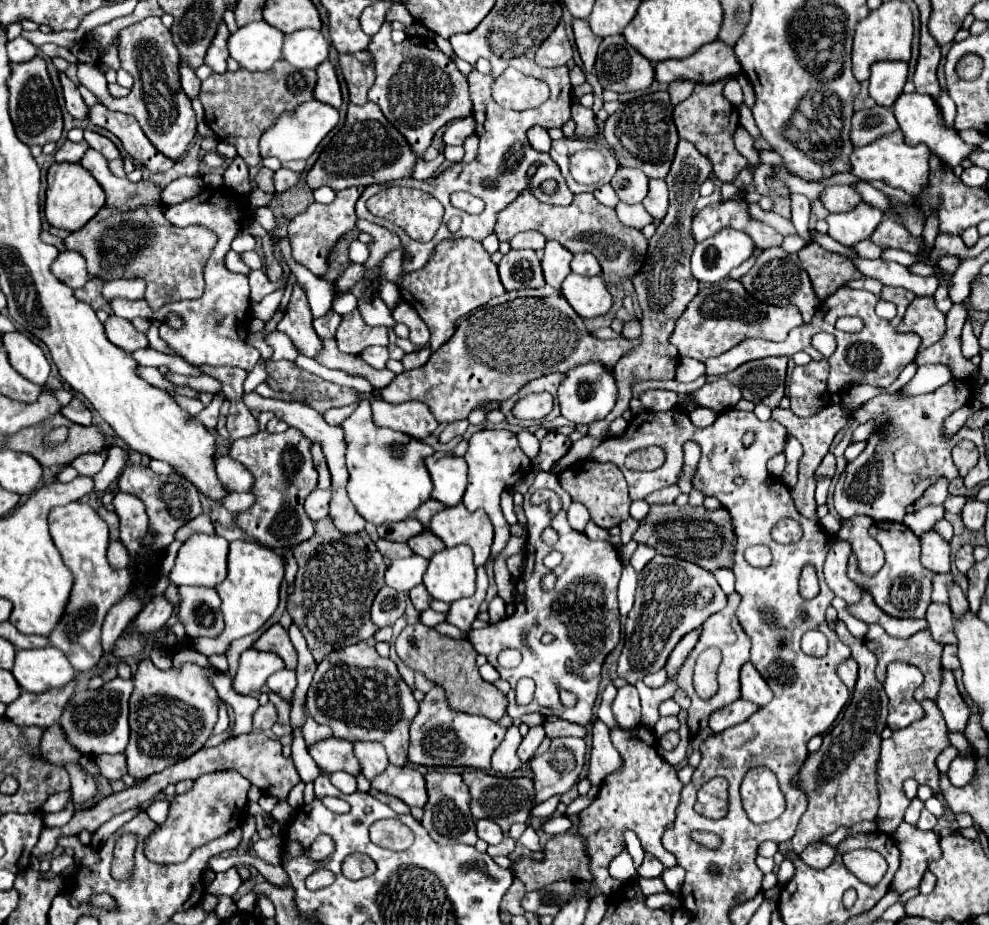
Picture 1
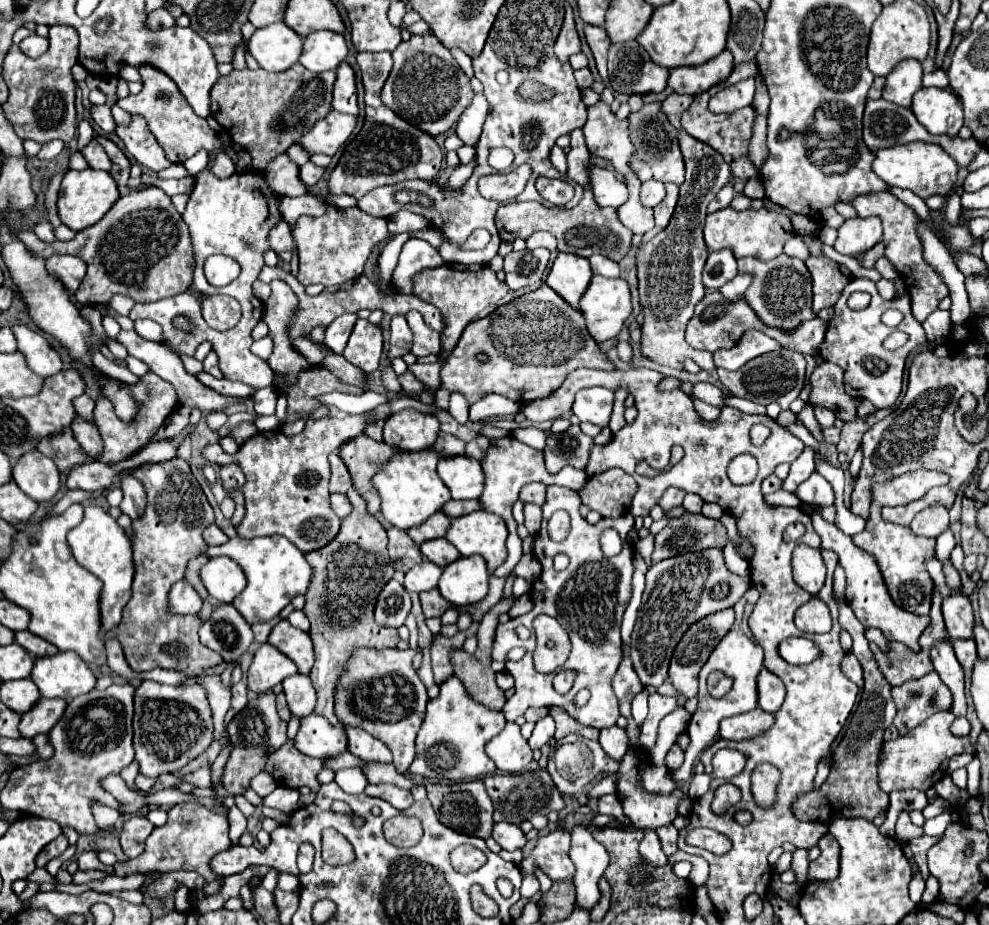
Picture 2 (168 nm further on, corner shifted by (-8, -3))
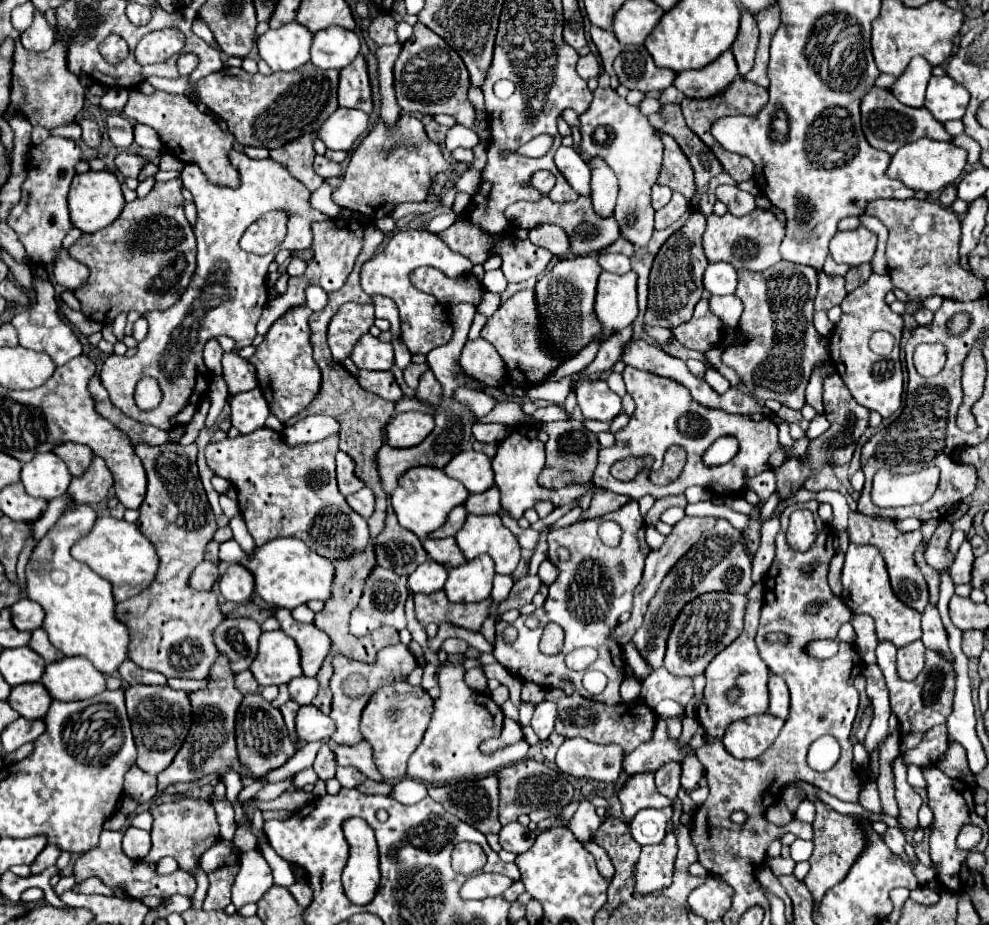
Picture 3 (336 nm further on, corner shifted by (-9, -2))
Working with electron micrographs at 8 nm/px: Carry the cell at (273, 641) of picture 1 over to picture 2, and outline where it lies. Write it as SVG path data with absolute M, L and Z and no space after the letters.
M280 619L274 625L268 641L280 651L286 651L286 655L296 663L300 673L304 675L310 673L314 665L314 649L312 649L312 639L308 633L292 627L288 619Z

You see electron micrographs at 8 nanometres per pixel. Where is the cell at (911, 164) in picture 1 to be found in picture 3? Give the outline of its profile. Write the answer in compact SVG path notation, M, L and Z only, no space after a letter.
M921 138L917 142L911 142L911 144L899 148L899 152L895 152L891 156L891 164L887 168L887 176L901 180L907 188L913 188L913 190L939 192L939 190L947 188L949 184L955 184L955 180L965 170L965 160L967 160L967 152L957 148L955 144Z

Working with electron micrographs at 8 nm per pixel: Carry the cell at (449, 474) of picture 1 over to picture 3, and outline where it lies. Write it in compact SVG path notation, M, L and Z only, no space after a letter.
M475 450L459 452L457 456L453 456L443 472L449 478L459 480L469 490L469 494L481 494L493 486L491 460Z

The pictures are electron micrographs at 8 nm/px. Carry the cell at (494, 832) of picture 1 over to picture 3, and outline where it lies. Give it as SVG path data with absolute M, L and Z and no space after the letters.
M519 822L505 824L499 832L501 848L507 852L513 852L513 854L523 854L525 850L529 850L533 840L535 840L535 832L527 826L521 826Z

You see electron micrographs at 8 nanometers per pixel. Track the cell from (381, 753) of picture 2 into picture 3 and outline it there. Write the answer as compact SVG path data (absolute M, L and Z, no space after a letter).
M395 644L395 646L387 646L377 654L377 662L375 664L363 664L363 662L351 662L347 660L343 654L335 654L333 656L333 668L335 674L331 678L331 692L333 692L333 710L331 710L331 718L337 724L335 734L331 736L331 740L335 744L341 746L355 746L359 742L363 742L363 734L359 732L359 718L361 718L361 710L367 704L369 696L383 684L389 682L391 678L403 678L409 676L411 670L417 666L415 656L409 652L409 648L405 644Z

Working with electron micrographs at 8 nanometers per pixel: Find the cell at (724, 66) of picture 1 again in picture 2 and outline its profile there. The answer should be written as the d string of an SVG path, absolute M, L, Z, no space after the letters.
M724 49L718 57L710 59L702 67L678 67L670 71L668 87L672 87L676 93L700 95L702 91L708 91L712 85L726 81L732 69L732 53Z

